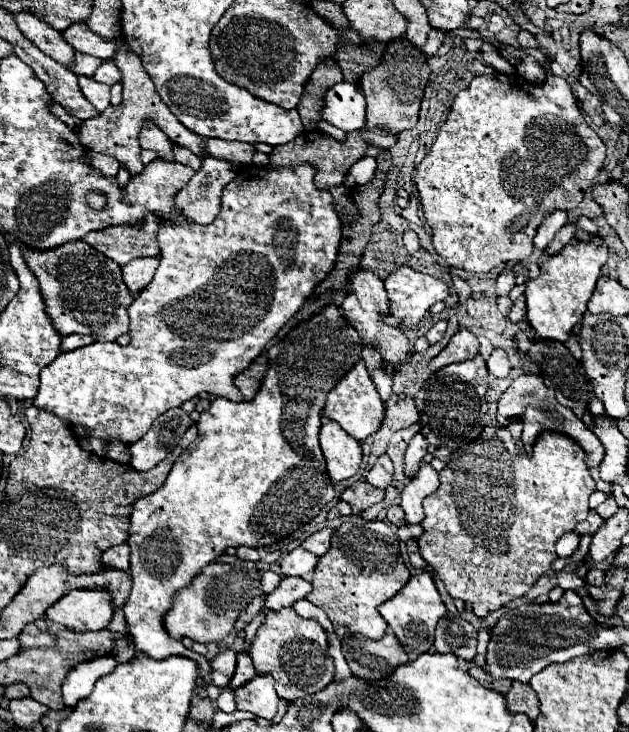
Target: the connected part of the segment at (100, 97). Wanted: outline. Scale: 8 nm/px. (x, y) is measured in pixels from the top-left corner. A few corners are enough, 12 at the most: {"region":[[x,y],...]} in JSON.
{"region":[[80,76],[80,90],[100,112],[110,106],[110,88]]}

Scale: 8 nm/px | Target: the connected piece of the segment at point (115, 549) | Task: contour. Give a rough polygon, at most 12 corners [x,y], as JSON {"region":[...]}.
{"region":[[112,546],[102,554],[104,568],[130,570],[130,548]]}

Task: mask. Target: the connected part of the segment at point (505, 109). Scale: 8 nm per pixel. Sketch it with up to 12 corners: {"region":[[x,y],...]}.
{"region":[[564,78],[456,94],[414,178],[486,274],[574,210],[606,146]]}

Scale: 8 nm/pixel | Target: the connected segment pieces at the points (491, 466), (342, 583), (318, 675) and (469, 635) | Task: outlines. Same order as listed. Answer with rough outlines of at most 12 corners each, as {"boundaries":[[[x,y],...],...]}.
{"boundaries":[[[486,426],[420,554],[486,618],[554,574],[596,490],[576,442]],[[344,522],[308,600],[380,640],[410,572],[388,522]],[[294,608],[252,638],[256,674],[286,702],[334,680],[324,628]],[[458,616],[440,618],[434,650],[466,662],[478,632]]]}

